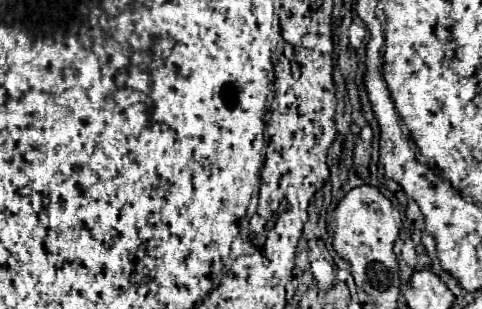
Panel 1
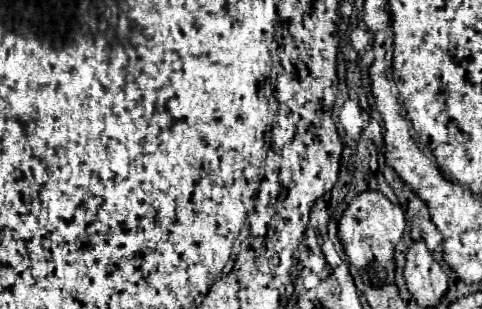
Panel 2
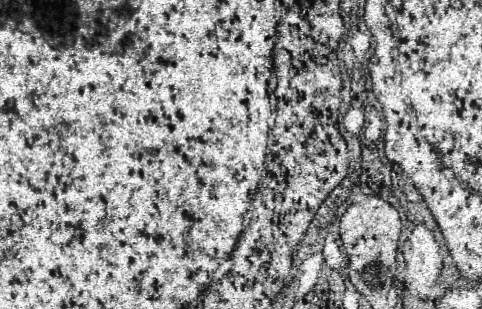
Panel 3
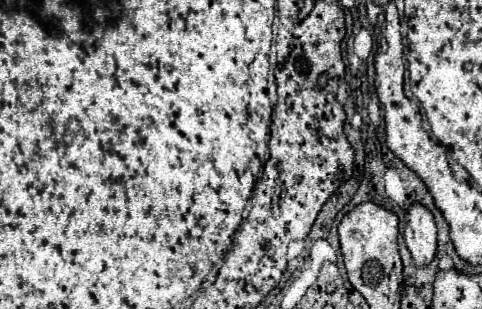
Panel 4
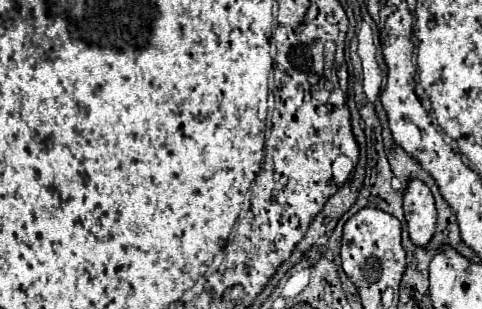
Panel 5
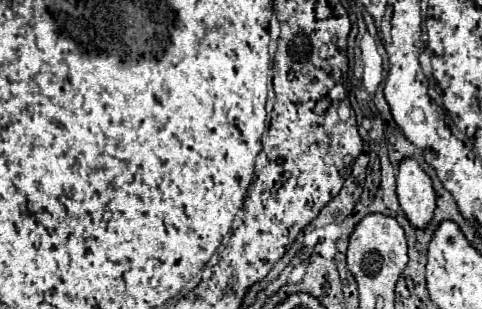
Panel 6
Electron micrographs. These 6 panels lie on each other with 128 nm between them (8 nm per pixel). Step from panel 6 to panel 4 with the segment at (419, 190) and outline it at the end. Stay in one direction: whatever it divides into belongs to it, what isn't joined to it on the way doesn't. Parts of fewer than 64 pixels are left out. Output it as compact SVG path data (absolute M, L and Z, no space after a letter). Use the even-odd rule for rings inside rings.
M410 204L408 224L404 230L406 246L416 266L428 264L436 254L436 224L432 212L424 204Z

